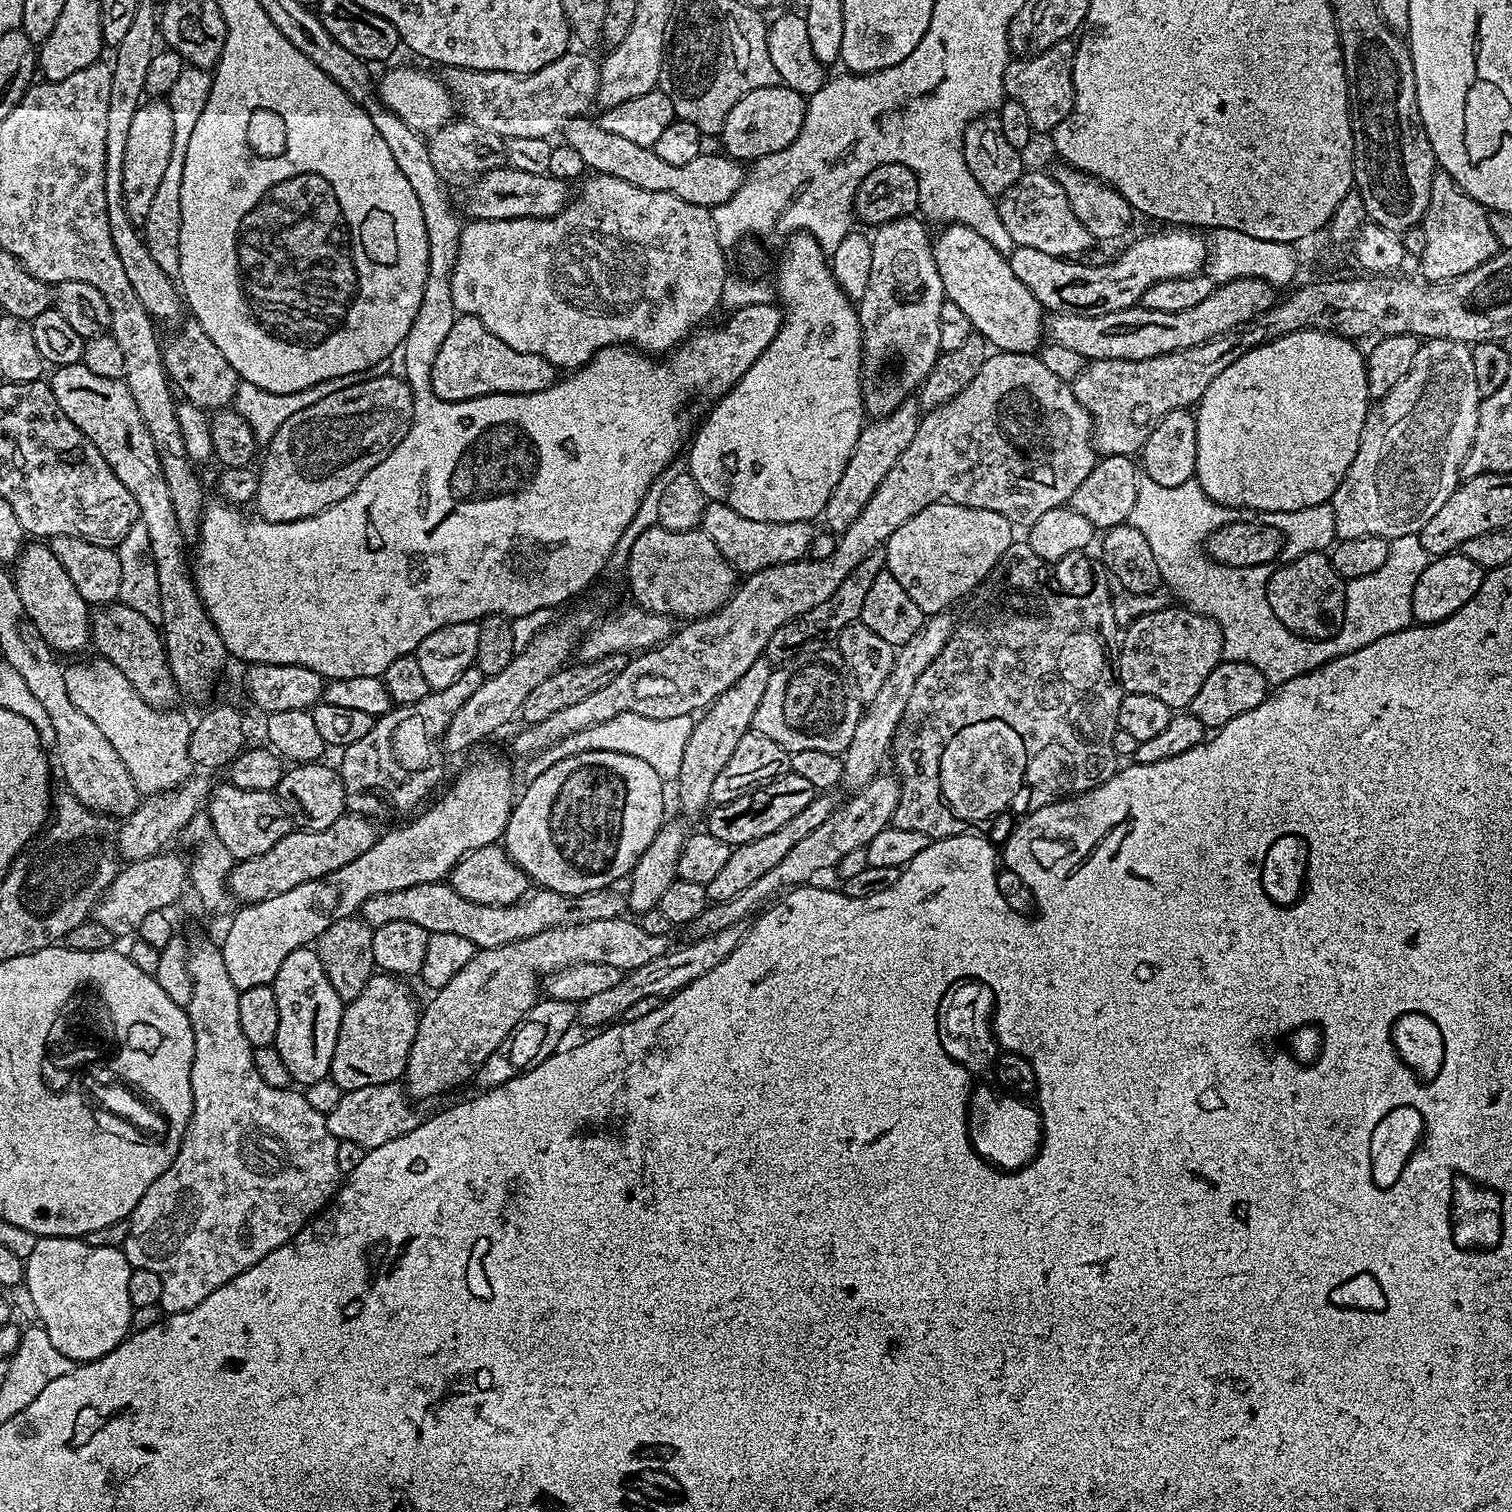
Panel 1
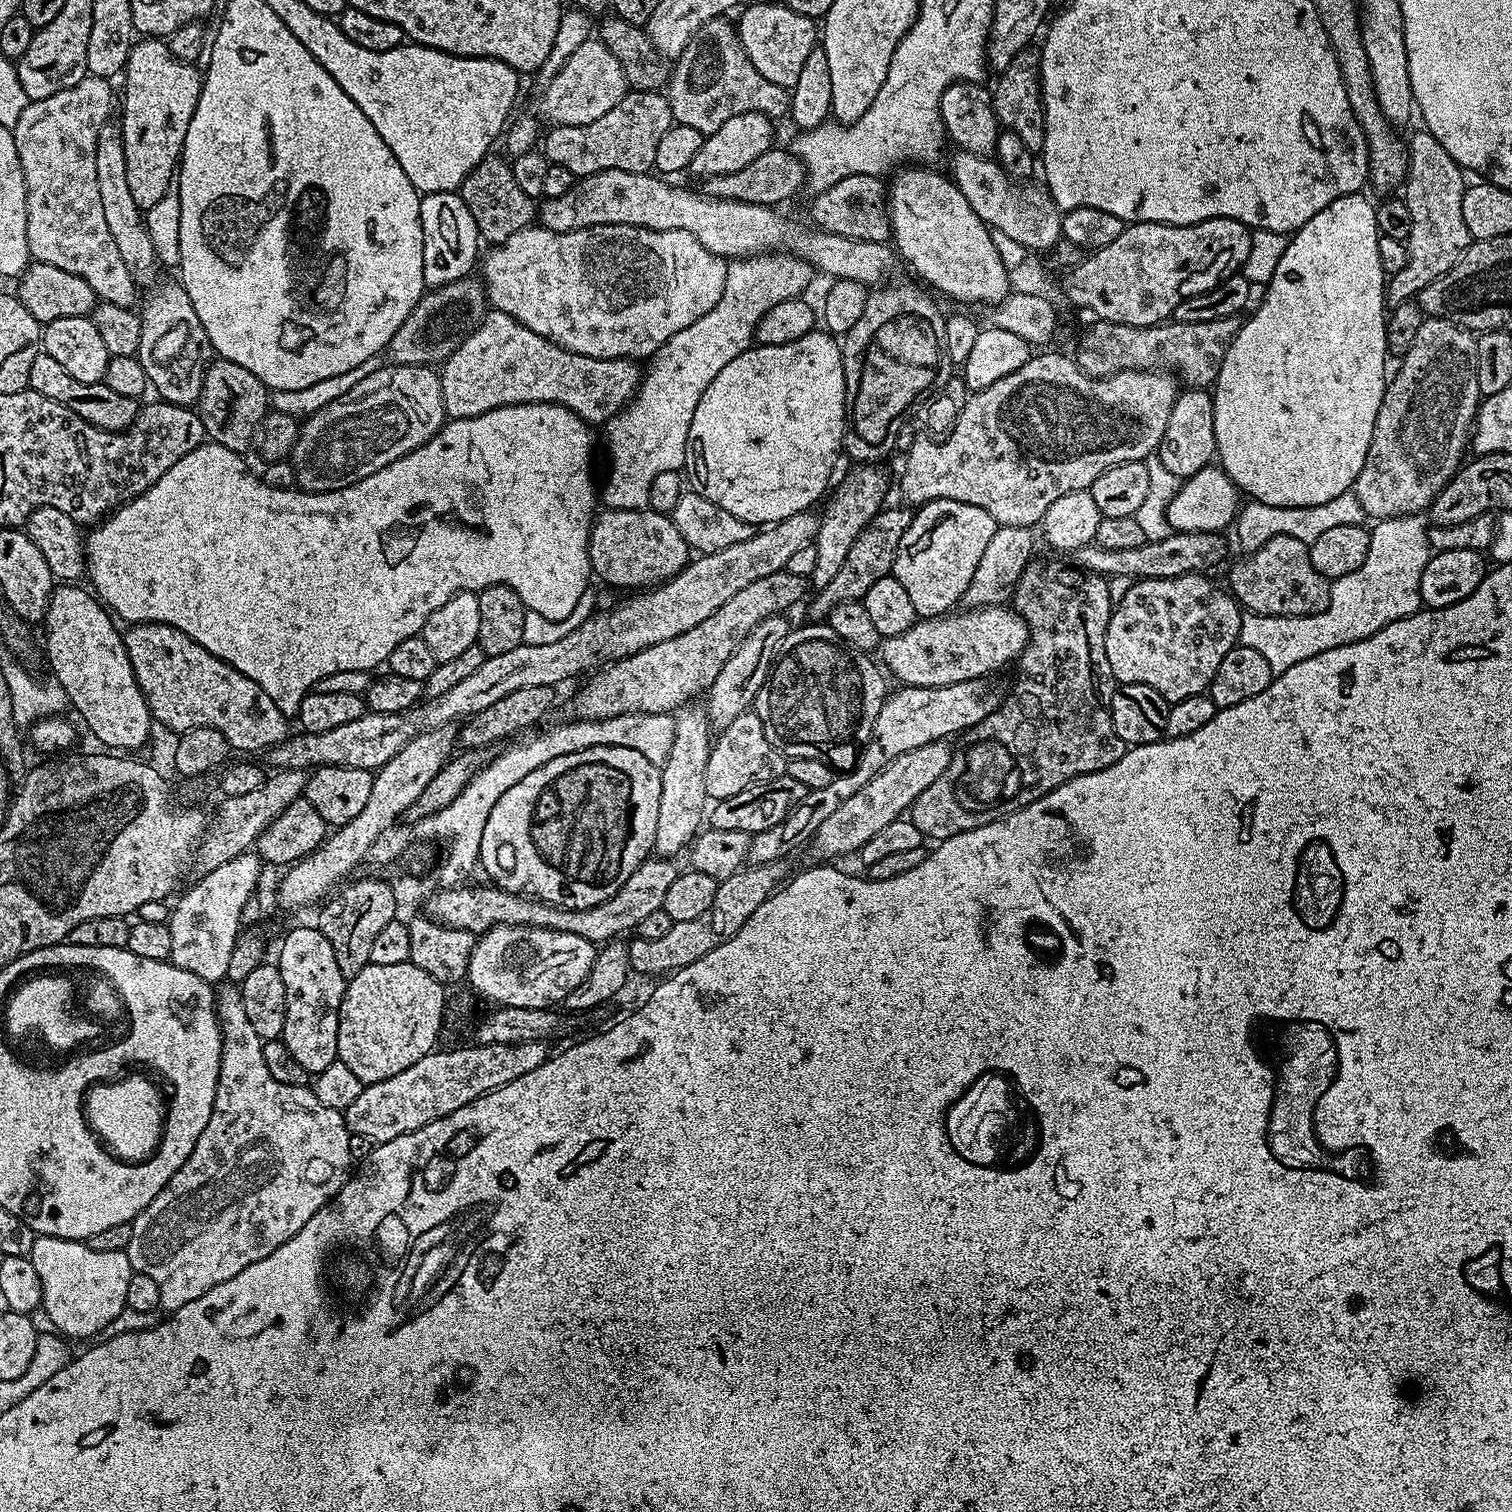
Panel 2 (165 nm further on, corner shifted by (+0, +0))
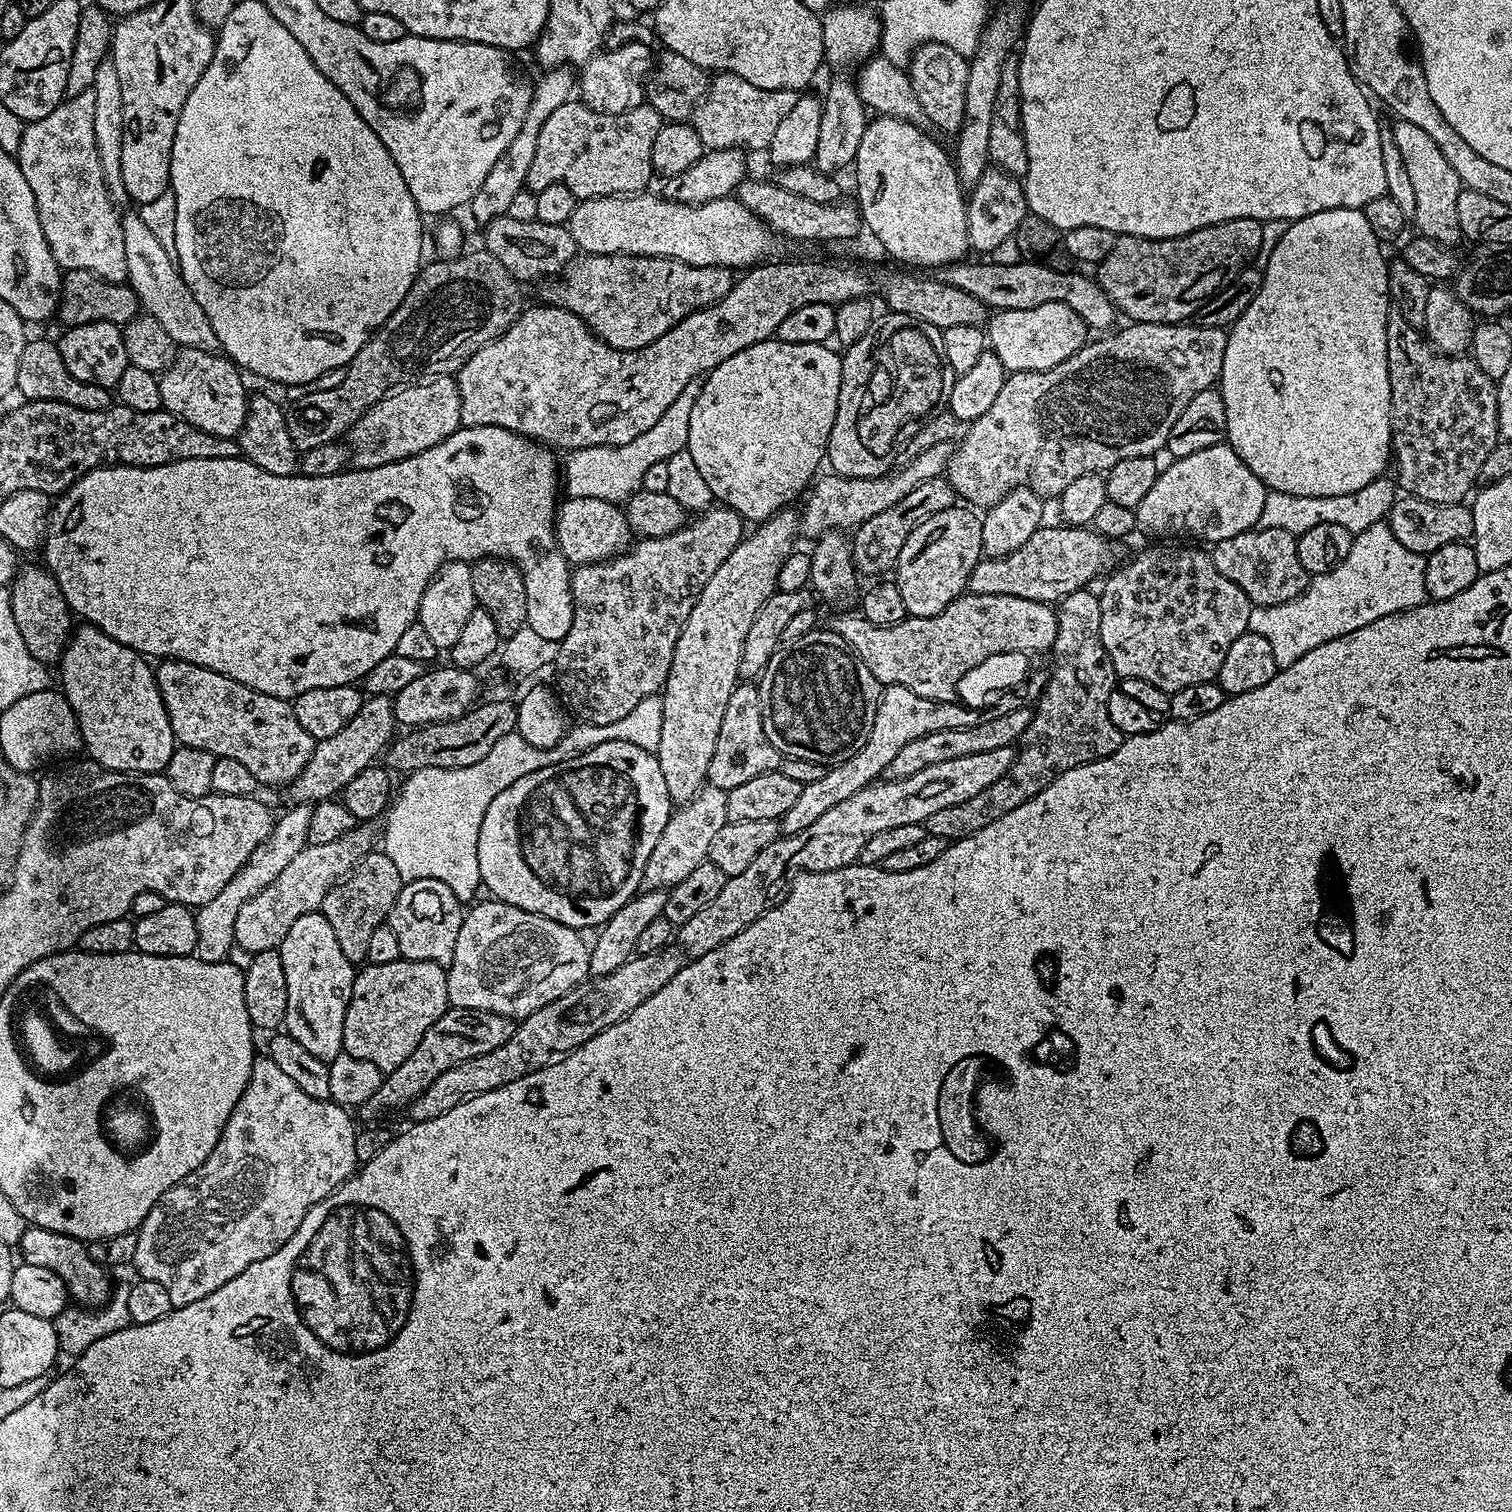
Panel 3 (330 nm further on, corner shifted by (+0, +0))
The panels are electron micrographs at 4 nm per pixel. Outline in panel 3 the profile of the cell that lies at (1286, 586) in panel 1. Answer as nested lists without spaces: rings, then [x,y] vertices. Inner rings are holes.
[[[1253,528],[1234,538],[1217,540],[1211,545],[1210,555],[1218,574],[1230,578],[1248,595],[1256,606],[1274,606],[1298,598],[1308,589],[1310,574],[1302,562],[1298,562],[1296,536],[1284,529]]]

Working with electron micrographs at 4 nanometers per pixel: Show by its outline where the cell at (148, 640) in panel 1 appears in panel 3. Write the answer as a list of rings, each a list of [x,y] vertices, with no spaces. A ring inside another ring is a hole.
[[[161,659],[154,671],[177,745],[210,750],[210,754],[216,757],[234,758],[237,762],[242,762],[242,766],[246,766],[250,774],[254,774],[256,783],[260,786],[287,786],[294,778],[298,778],[298,774],[302,774],[306,762],[310,762],[310,754],[316,749],[317,740],[306,734],[305,728],[298,723],[298,718],[294,718],[294,710],[289,701],[262,694],[260,689],[246,686],[243,680],[226,678],[226,674],[206,670],[206,666],[194,666],[185,660]]]

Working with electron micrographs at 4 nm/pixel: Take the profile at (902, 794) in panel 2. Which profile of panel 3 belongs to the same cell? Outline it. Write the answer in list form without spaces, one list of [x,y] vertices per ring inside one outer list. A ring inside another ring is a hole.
[[[1012,708],[1009,712],[1001,711],[989,721],[978,722],[974,726],[962,726],[954,730],[938,730],[934,734],[922,734],[922,738],[914,738],[914,742],[902,746],[898,755],[886,766],[884,776],[889,780],[910,778],[910,774],[918,774],[918,770],[926,770],[926,766],[934,766],[934,762],[950,762],[950,758],[966,758],[966,754],[982,754],[986,750],[1011,748],[1019,741],[1021,734],[1030,726],[1033,709]]]

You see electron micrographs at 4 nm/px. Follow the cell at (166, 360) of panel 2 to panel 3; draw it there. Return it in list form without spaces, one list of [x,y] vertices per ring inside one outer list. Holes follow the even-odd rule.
[[[180,348],[172,365],[159,373],[163,411],[174,414],[206,434],[222,438],[239,437],[246,422],[250,392],[244,389],[245,377],[227,356],[206,348]]]

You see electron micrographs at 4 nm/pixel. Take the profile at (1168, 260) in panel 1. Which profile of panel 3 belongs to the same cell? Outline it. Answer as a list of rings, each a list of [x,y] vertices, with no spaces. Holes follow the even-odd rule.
[[[1234,218],[1233,220],[1222,222],[1221,224],[1211,224],[1202,230],[1194,230],[1190,234],[1179,236],[1173,240],[1151,240],[1150,238],[1142,238],[1141,236],[1121,236],[1117,239],[1113,249],[1106,254],[1104,260],[1100,261],[1098,267],[1095,269],[1097,272],[1094,272],[1094,276],[1095,279],[1099,280],[1102,290],[1112,299],[1117,309],[1119,309],[1123,315],[1125,312],[1125,314],[1129,316],[1127,318],[1129,321],[1138,324],[1182,324],[1191,321],[1193,317],[1195,317],[1196,311],[1198,311],[1212,295],[1223,290],[1234,277],[1240,275],[1240,271],[1255,257],[1262,246],[1262,230],[1263,226],[1261,221],[1251,220],[1250,218]]]

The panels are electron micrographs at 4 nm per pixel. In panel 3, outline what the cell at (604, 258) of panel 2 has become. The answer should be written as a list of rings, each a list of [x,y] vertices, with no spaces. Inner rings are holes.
[[[584,254],[567,269],[563,279],[549,283],[552,285],[546,300],[582,318],[590,331],[610,346],[634,350],[654,342],[654,338],[662,338],[666,330],[691,312],[718,302],[733,283],[733,273],[727,268],[699,268],[665,256]]]

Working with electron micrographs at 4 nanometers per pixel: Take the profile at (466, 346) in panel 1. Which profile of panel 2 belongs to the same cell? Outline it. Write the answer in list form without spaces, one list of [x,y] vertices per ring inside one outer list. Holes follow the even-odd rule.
[[[489,310],[484,313],[483,322],[467,336],[462,346],[458,346],[458,350],[454,350],[454,354],[450,354],[450,358],[444,361],[439,369],[444,415],[461,420],[511,404],[557,404],[569,408],[590,426],[604,426],[613,416],[627,408],[628,401],[635,396],[636,389],[640,387],[642,368],[636,364],[639,363],[632,358],[607,360],[574,354],[542,338],[542,334],[534,334],[534,330],[510,318],[510,314]]]

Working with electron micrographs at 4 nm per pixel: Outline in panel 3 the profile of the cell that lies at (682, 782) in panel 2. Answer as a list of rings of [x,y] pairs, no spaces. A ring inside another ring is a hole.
[[[792,506],[781,508],[770,519],[763,521],[753,536],[752,533],[745,535],[730,558],[726,558],[726,562],[714,570],[710,582],[706,582],[694,602],[690,618],[686,618],[682,626],[682,634],[674,646],[670,674],[662,689],[662,742],[658,742],[658,750],[654,754],[662,766],[662,778],[666,778],[666,790],[673,805],[690,802],[690,798],[700,792],[708,779],[710,758],[714,758],[714,742],[718,742],[718,730],[722,730],[722,714],[726,714],[726,702],[730,702],[730,694],[741,679],[740,659],[746,633],[750,626],[754,626],[758,610],[762,610],[773,592],[777,591],[778,570],[782,570],[782,562],[786,562],[788,555],[797,547],[796,536],[801,535],[800,512],[794,509]]]

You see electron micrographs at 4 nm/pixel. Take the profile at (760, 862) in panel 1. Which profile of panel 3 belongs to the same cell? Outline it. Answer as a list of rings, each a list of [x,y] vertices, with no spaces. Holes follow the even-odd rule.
[[[893,684],[885,687],[880,694],[880,705],[874,714],[874,726],[870,726],[870,738],[866,738],[862,750],[854,754],[854,758],[846,758],[846,762],[833,764],[818,778],[818,782],[804,785],[802,794],[798,794],[798,802],[786,810],[780,819],[780,831],[785,836],[798,834],[798,830],[806,830],[826,810],[838,806],[838,802],[846,802],[853,794],[858,794],[867,784],[874,784],[884,776],[886,766],[898,755],[902,746],[914,742],[914,738],[922,738],[922,734],[934,734],[938,730],[954,730],[962,726],[974,726],[978,722],[989,721],[997,716],[997,711],[992,708],[968,708],[961,702],[951,700],[931,700],[922,698],[902,686]]]

